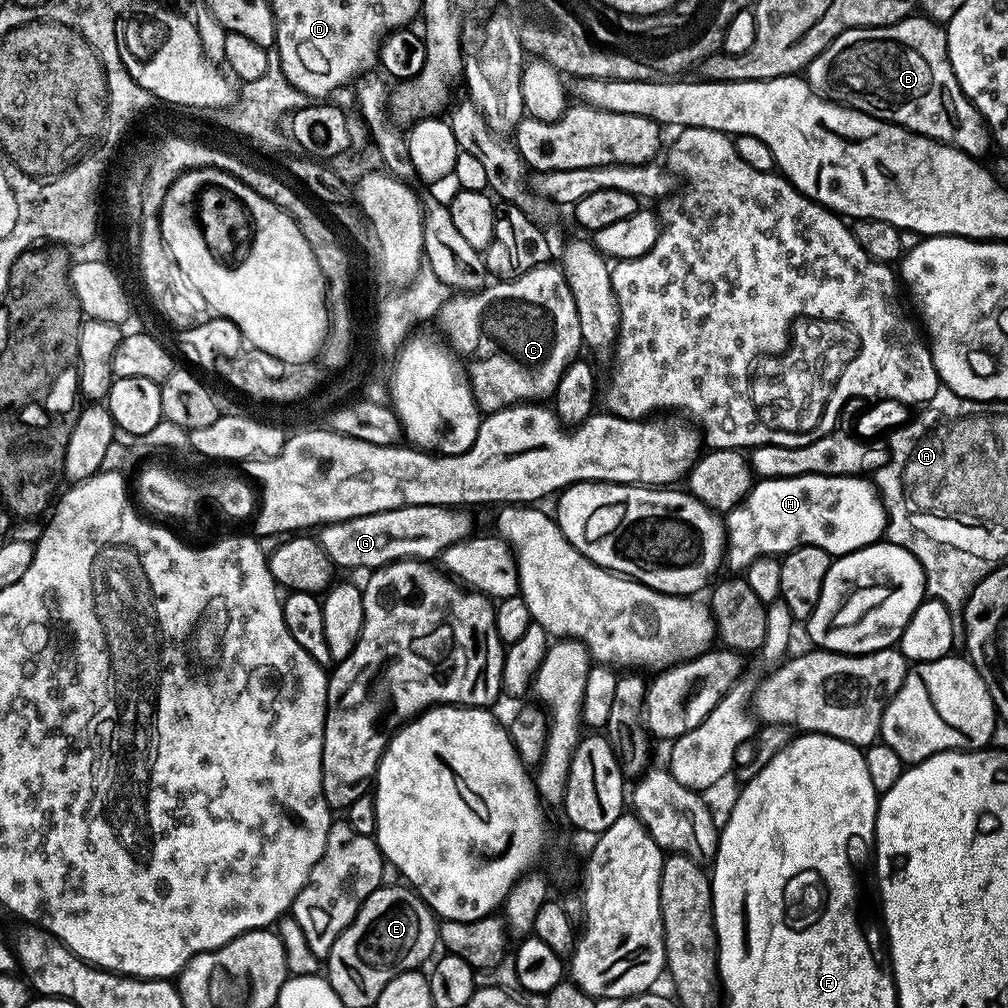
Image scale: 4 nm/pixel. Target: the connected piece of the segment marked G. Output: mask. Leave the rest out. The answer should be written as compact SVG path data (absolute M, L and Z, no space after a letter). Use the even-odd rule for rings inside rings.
M404 504L398 510L382 510L378 514L366 514L358 518L350 518L342 522L323 525L319 529L318 539L322 550L337 569L340 568L364 568L371 570L381 568L395 560L426 560L435 561L454 542L462 542L473 535L471 511L463 507L447 508L446 506L414 506Z

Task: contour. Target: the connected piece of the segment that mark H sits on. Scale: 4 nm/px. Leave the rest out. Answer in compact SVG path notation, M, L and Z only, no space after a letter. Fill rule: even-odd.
M806 474L805 476L795 476L794 478L778 478L777 480L762 480L757 479L747 496L744 497L741 504L735 504L734 507L726 514L724 520L724 531L726 533L726 564L732 568L740 568L746 570L750 566L752 560L757 560L759 556L774 556L777 558L783 557L785 552L793 552L795 548L800 548L804 544L813 544L822 550L826 550L828 555L835 558L837 556L845 556L854 550L862 550L866 546L877 543L885 535L886 532L886 517L883 507L878 499L877 493L874 491L873 485L868 484L860 477L860 474L852 474L856 476L835 476L829 474Z

